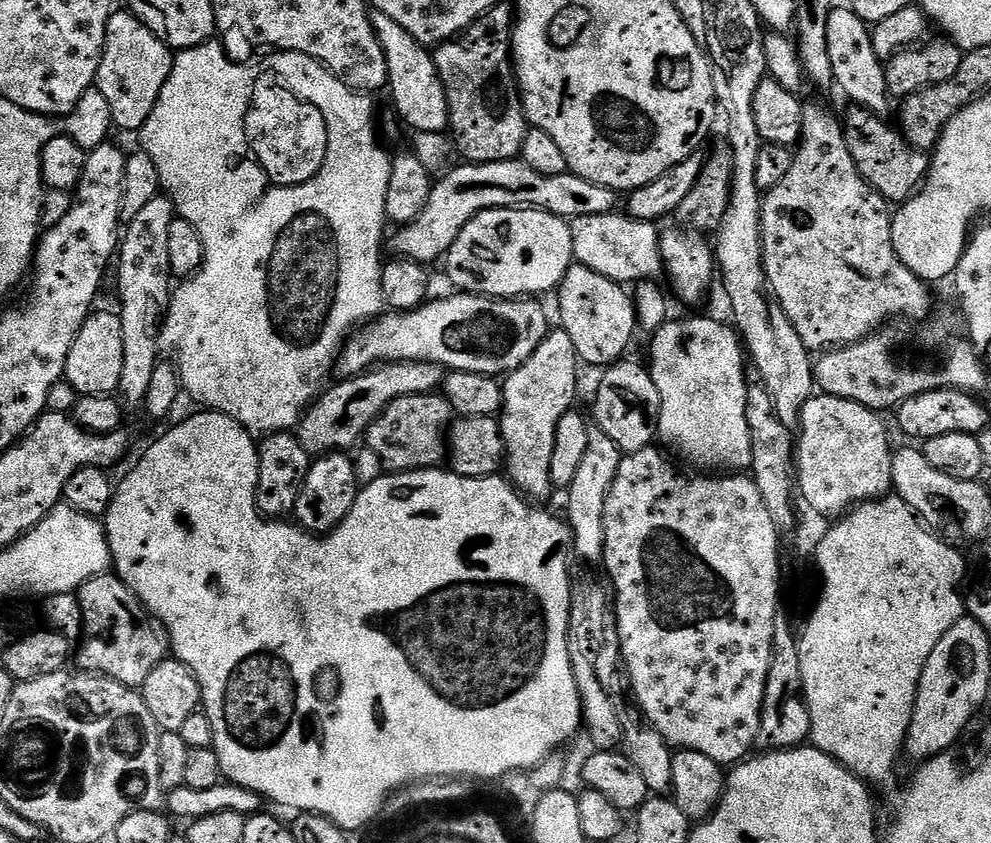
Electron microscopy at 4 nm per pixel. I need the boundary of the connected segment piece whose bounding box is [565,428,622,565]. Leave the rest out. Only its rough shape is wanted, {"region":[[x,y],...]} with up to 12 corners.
{"region":[[589,429],[566,490],[573,551],[603,561],[605,494],[620,448]]}

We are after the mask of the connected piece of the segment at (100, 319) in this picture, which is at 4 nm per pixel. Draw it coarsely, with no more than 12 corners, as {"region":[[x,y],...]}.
{"region":[[93,311],[68,351],[77,397],[112,396],[122,378],[122,326]]}

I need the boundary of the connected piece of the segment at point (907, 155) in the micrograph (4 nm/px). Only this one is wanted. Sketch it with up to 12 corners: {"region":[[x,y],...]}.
{"region":[[849,107],[850,158],[899,206],[920,191],[929,157],[877,113]]}

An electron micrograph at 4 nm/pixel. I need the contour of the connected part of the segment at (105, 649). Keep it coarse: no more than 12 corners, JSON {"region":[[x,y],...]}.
{"region":[[115,574],[78,599],[79,667],[133,690],[166,656],[140,599]]}

